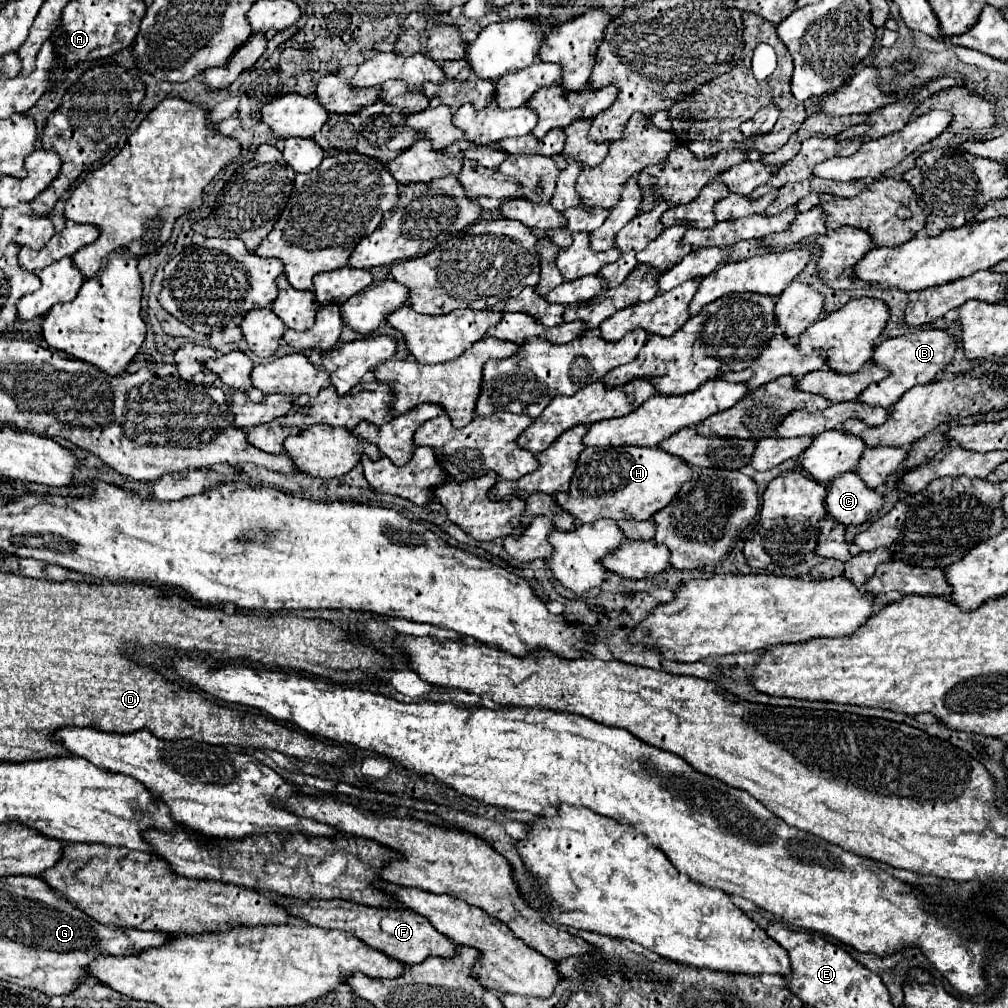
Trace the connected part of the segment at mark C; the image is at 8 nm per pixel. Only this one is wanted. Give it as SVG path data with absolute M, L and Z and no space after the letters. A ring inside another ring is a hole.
M856 473L838 475L828 483L826 511L840 525L860 525L870 521L882 509L884 499L876 491L864 487Z

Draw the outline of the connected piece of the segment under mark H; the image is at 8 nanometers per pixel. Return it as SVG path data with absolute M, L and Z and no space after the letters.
M586 447L576 463L568 493L556 493L556 503L574 517L576 525L594 523L598 519L634 519L648 521L656 511L666 507L676 491L688 481L692 469L674 455L658 447Z

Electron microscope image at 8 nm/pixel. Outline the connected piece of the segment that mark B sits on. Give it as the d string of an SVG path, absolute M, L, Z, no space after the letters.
M916 329L908 335L894 337L894 339L882 339L876 343L876 349L872 353L872 363L890 371L890 375L878 383L872 383L858 395L858 403L870 405L870 407L886 407L890 409L908 389L916 385L924 385L936 379L944 371L944 367L950 363L956 349L956 341L940 329Z

